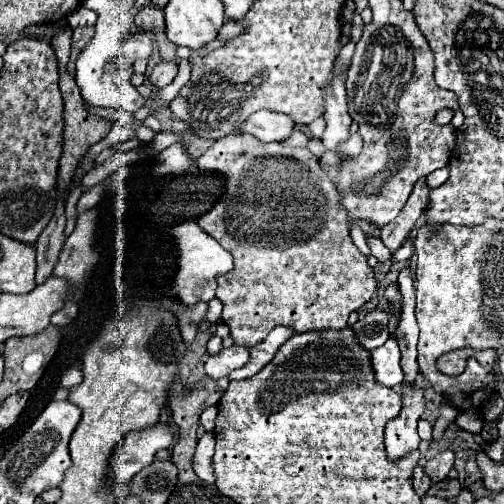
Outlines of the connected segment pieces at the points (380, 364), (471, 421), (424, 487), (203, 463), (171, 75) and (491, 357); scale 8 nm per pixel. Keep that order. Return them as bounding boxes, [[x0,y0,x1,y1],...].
[[372,338,404,388],[456,410,482,434],[412,466,432,496],[194,432,216,484],[148,62,178,88],[472,350,496,368]]

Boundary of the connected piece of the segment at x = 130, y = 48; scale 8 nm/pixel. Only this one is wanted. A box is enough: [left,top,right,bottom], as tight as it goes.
[122,32,154,62]

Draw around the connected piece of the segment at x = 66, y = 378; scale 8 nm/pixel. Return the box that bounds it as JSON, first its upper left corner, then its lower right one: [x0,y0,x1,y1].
[60,365,83,388]

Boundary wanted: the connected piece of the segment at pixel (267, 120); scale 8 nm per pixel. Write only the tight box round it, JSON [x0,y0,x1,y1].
[240,110,296,142]

